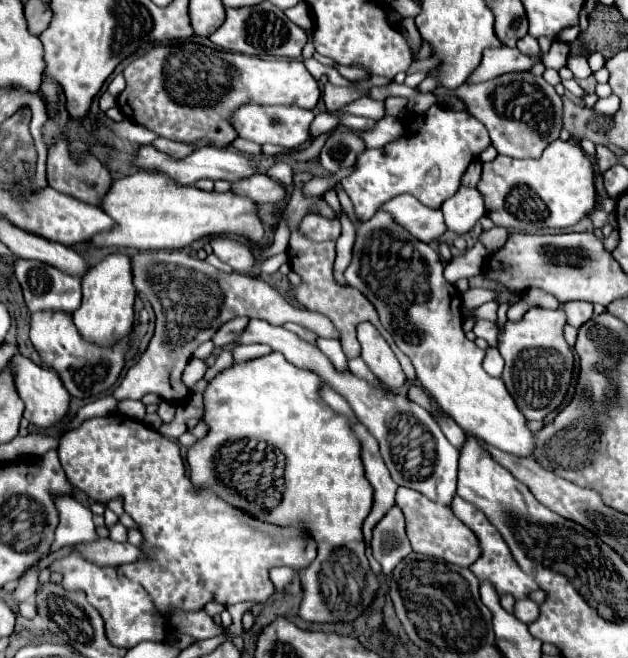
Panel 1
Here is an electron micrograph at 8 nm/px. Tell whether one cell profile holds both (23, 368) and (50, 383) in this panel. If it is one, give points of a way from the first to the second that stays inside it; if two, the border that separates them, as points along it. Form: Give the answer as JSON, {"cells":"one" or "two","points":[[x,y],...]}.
{"cells":"one","points":[[37,375]]}

